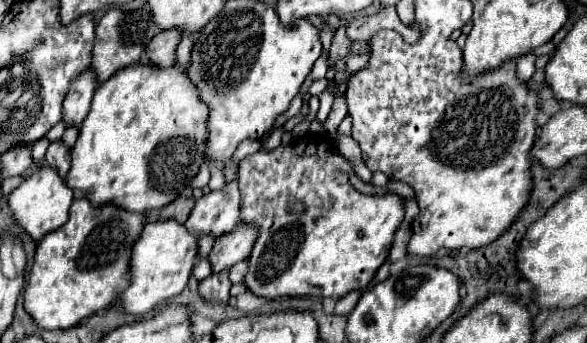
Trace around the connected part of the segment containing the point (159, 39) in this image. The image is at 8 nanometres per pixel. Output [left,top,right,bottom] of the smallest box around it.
[147,30,181,66]

